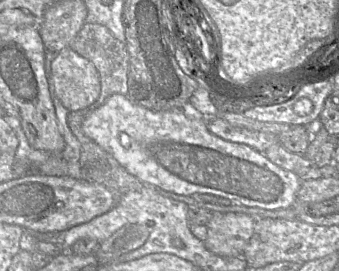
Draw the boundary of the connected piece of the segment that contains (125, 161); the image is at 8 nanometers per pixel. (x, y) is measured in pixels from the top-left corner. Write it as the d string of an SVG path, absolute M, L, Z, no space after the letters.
M113 94L103 105L88 115L82 124L86 136L110 153L131 175L143 183L179 195L212 194L247 207L265 210L288 209L297 202L302 180L294 172L271 162L264 153L241 143L224 140L212 134L204 116L194 108L190 100L181 108L154 111L133 103L127 95Z

